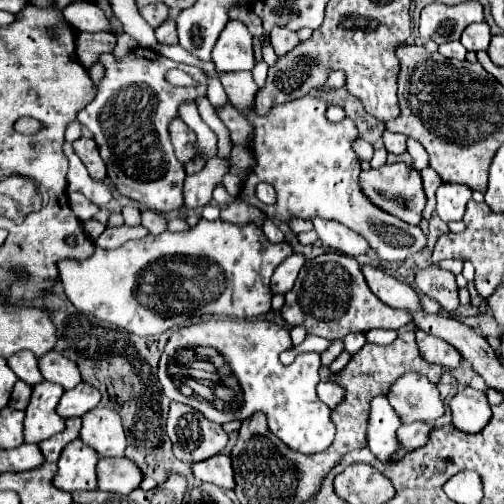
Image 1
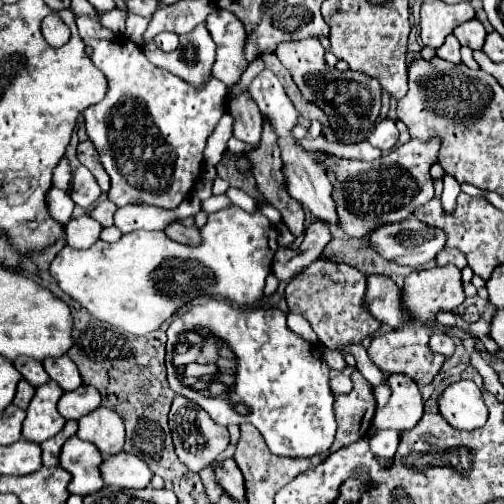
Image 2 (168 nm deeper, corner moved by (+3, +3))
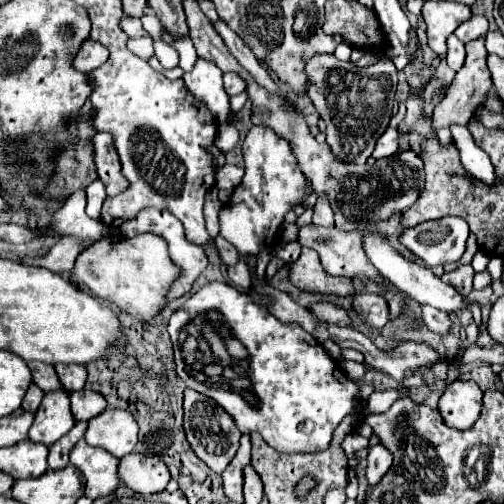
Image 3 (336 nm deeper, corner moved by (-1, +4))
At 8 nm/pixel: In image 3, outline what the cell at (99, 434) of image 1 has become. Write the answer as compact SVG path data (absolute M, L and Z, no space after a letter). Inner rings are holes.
M105 409L89 421L85 441L91 447L101 447L117 459L133 453L137 445L137 421L125 409Z

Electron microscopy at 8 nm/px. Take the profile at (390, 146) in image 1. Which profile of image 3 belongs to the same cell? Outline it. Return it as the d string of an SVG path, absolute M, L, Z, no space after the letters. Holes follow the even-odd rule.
M387 127L387 131L377 141L377 147L373 151L373 159L391 157L397 153L397 147L399 147L399 133L397 133L397 129Z

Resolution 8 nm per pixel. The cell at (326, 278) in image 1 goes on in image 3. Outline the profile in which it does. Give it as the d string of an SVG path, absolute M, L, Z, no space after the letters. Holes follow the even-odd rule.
M317 303L315 307L311 307L311 311L321 321L327 321L327 323L335 323L335 325L341 325L341 327L349 327L349 323L351 323L343 309L337 309L335 305L329 305L329 303Z

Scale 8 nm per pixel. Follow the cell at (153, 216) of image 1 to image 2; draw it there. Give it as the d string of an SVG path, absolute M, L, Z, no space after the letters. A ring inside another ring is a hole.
M180 222L170 224L165 229L165 234L177 242L189 245L198 245L201 241L200 230L195 226L184 226Z

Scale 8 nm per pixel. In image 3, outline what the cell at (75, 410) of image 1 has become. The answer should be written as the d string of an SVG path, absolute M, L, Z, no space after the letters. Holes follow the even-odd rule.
M87 389L71 393L71 411L77 421L89 421L89 419L97 417L99 413L103 413L105 407L107 407L107 403L101 393L87 391Z

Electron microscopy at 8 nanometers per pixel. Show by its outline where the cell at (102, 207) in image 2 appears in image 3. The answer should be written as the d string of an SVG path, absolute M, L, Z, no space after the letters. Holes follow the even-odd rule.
M97 133L93 137L93 145L95 145L95 165L97 165L97 173L101 183L105 185L105 191L109 197L123 193L129 183L121 173L121 163L119 163L119 155L115 151L111 133Z

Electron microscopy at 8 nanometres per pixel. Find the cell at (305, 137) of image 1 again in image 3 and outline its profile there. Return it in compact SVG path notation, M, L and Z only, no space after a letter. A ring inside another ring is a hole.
M443 217L439 221L425 221L417 227L405 229L401 243L421 257L427 265L445 265L459 261L469 237L465 219Z

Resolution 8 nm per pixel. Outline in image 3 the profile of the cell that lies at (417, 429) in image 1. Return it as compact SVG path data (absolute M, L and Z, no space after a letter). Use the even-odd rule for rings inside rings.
M375 445L375 447L369 449L367 469L365 469L365 477L367 477L367 485L369 487L373 487L375 483L379 483L379 479L391 467L391 461L393 461L393 455L383 445Z

